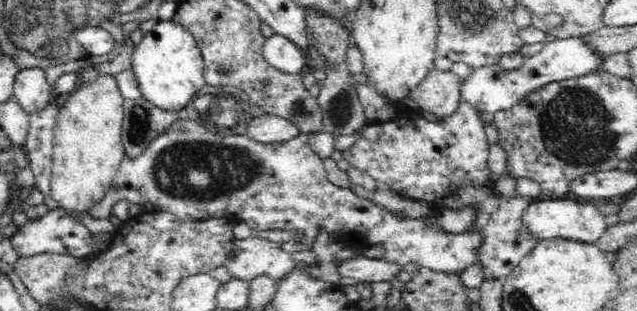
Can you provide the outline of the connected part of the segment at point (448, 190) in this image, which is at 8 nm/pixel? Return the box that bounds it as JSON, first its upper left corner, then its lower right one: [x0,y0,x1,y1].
[342,99,539,282]

